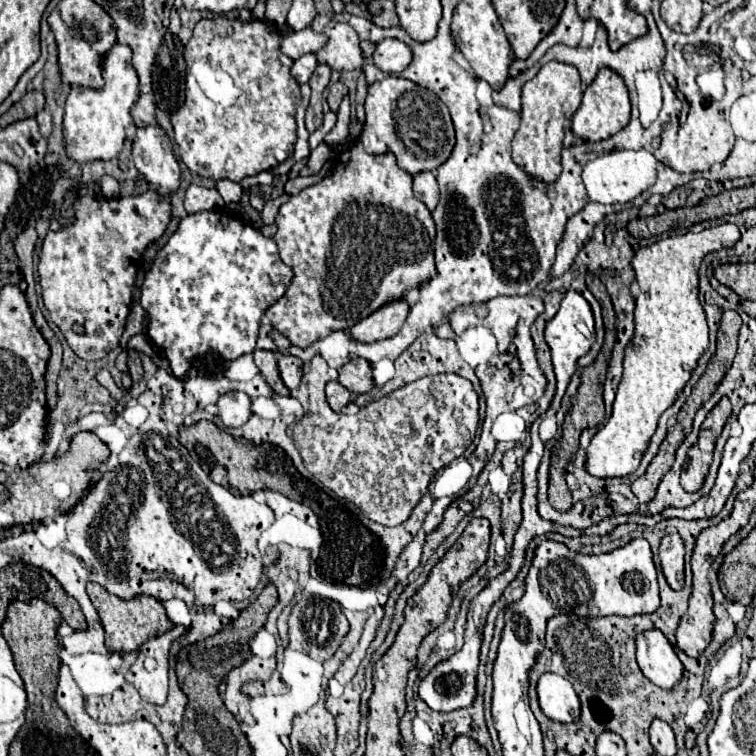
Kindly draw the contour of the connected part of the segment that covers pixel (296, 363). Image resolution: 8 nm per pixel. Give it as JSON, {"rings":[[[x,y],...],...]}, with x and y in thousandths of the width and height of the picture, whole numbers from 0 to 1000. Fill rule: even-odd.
{"rings":[[[373,468],[368,474],[368,489],[370,489],[376,508],[384,516],[392,516],[397,511],[397,500],[399,500],[399,476],[397,474],[384,471],[384,468]]]}

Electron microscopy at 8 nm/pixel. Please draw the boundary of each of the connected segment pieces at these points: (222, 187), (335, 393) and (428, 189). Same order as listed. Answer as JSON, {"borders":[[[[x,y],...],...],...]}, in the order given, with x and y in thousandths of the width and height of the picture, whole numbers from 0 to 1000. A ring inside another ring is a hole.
{"borders":[[[[291,238],[286,249],[288,249],[288,254],[291,254],[291,259],[296,262],[299,270],[315,270],[317,267],[317,259],[320,259],[317,243],[304,241],[304,238]]],[[[434,505],[431,508],[431,526],[442,545],[450,545],[463,532],[463,519],[450,505]]],[[[556,228],[556,233],[545,233],[548,235],[548,257],[563,270],[566,278],[574,278],[579,270],[579,243],[571,228]]]]}

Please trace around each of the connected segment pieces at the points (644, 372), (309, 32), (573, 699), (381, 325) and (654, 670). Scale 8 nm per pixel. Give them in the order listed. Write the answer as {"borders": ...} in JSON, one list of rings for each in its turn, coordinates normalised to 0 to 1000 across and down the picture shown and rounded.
{"borders":[[[[950,296],[929,307],[910,307],[905,312],[878,315],[865,320],[862,325],[841,331],[836,341],[836,354],[841,360],[841,373],[849,384],[847,392],[841,394],[841,410],[839,410],[841,437],[833,458],[828,458],[825,463],[825,492],[815,516],[810,550],[796,561],[796,566],[791,566],[791,571],[780,582],[780,590],[775,593],[772,622],[778,627],[791,632],[815,632],[815,630],[831,630],[844,619],[852,595],[862,574],[868,571],[870,553],[902,519],[915,489],[921,487],[923,474],[937,460],[934,418],[923,399],[923,352],[937,333],[966,328],[976,320],[976,315],[979,315],[979,304],[971,296]]],[[[402,37],[397,42],[386,42],[373,53],[373,69],[378,74],[384,74],[386,79],[410,71],[410,69],[421,69],[423,63],[429,63],[429,58],[434,56],[434,50],[429,45],[415,42],[413,37]]],[[[722,889],[714,894],[709,913],[714,937],[728,952],[759,955],[767,947],[767,926],[749,897]]],[[[537,394],[516,397],[513,402],[503,405],[497,413],[492,413],[487,421],[481,421],[479,426],[474,426],[463,437],[463,442],[471,450],[476,450],[476,452],[495,452],[495,450],[516,447],[537,426],[540,410],[542,410],[542,405],[540,405]]],[[[862,831],[841,841],[841,873],[849,892],[868,907],[886,913],[902,897],[902,876],[881,841]]]]}

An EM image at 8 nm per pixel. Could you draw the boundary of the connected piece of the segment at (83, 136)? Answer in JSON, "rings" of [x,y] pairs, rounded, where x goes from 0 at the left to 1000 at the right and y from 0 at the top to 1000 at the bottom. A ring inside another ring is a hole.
{"rings":[[[153,58],[138,79],[135,103],[138,103],[135,116],[98,114],[87,132],[87,151],[82,169],[85,169],[87,201],[101,214],[146,212],[161,198],[167,164],[175,161],[172,143],[185,130],[185,106],[180,101],[180,93],[175,90],[175,63],[169,63],[167,58]]]}

